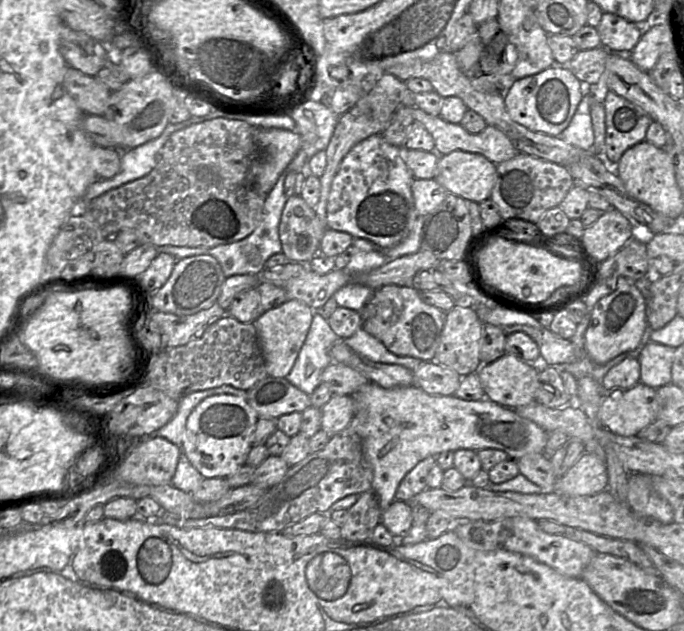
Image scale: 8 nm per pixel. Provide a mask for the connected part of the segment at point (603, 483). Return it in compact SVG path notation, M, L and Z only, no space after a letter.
M591 453L581 458L556 481L553 491L566 496L592 496L608 491L606 464Z

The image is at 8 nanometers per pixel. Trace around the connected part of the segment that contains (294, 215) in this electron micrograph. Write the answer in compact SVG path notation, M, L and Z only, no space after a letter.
M299 195L287 198L278 226L281 253L289 262L307 264L319 252L326 229Z

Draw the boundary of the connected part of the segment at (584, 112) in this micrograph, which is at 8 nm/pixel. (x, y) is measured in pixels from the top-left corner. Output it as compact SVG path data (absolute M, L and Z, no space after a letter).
M584 86L584 96L568 125L559 137L565 142L583 150L593 150L594 132L591 120L591 105L594 102L593 93Z

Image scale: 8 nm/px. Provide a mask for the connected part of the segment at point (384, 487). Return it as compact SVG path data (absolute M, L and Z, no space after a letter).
M368 382L366 385L361 387L359 390L354 392L351 395L354 398L356 404L356 416L359 419L359 426L357 427L357 433L361 437L362 440L362 450L363 455L371 466L373 471L373 481L372 481L372 490L377 496L379 507L381 511L384 511L388 508L388 506L395 500L396 490L402 481L402 479L406 476L408 472L410 472L419 462L424 460L427 457L436 457L442 452L452 451L455 452L460 449L473 450L478 452L484 449L497 449L504 451L509 459L517 461L521 457L528 454L544 454L545 446L548 440L548 433L540 428L534 422L520 417L513 409L501 406L495 402L490 401L489 399L482 399L480 401L466 401L462 400L456 396L435 396L430 395L423 391L422 389L416 387L415 385L408 387L394 387L390 389L385 389L377 384Z

